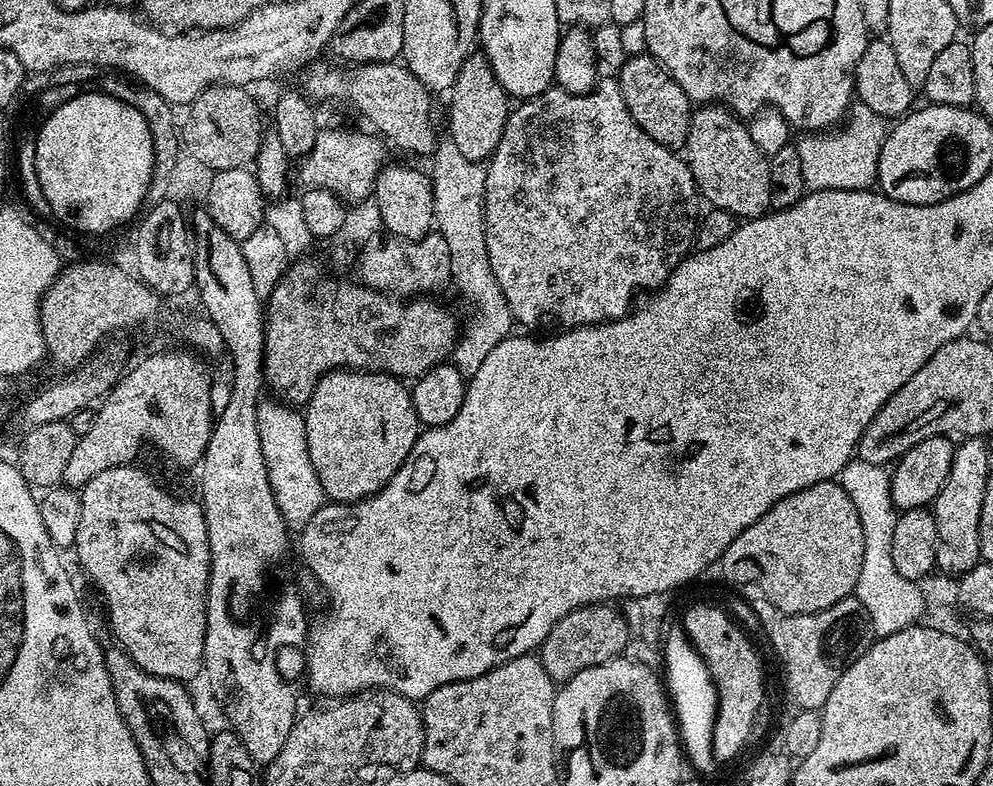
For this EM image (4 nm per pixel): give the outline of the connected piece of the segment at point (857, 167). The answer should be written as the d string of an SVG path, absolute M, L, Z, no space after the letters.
M859 102L851 105L846 116L847 120L848 125L841 132L829 131L827 134L804 134L801 135L801 140L797 139L795 141L798 158L802 158L802 178L804 179L805 189L813 192L818 190L862 190L863 188L871 189L877 183L878 158L886 135L885 121L877 116L874 110L870 110L870 106Z

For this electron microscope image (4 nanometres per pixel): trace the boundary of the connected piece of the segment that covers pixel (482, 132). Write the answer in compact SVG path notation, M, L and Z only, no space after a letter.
M486 62L480 66L461 68L459 77L450 90L448 128L450 142L471 161L485 161L496 150L510 111L510 98L497 76Z

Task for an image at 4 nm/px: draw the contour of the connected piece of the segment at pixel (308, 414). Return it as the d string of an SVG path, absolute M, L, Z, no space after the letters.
M327 372L308 397L303 414L314 474L318 474L325 497L341 504L365 500L385 488L422 431L409 385L387 372Z

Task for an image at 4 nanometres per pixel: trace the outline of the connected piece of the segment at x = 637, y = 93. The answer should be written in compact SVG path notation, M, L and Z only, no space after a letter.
M641 54L625 59L618 69L618 79L622 98L626 98L626 110L630 110L634 122L638 122L654 142L673 150L683 149L688 142L690 101L671 74L653 56Z

